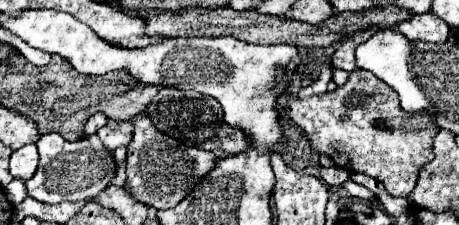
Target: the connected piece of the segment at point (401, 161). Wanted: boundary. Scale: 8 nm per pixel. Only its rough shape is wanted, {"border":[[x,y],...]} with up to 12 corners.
{"border":[[368,70],[280,112],[316,154],[408,198],[440,132]]}

